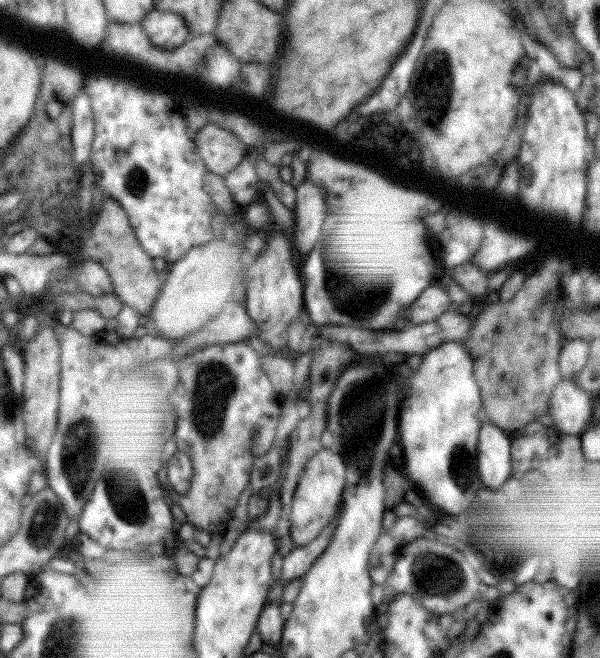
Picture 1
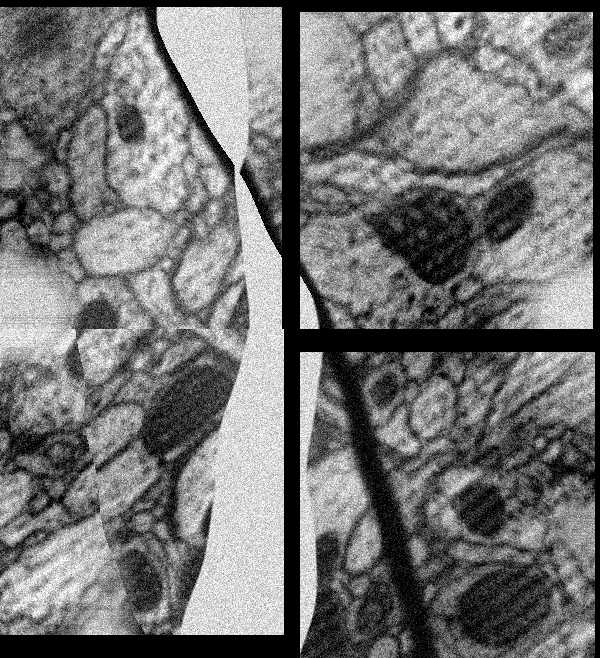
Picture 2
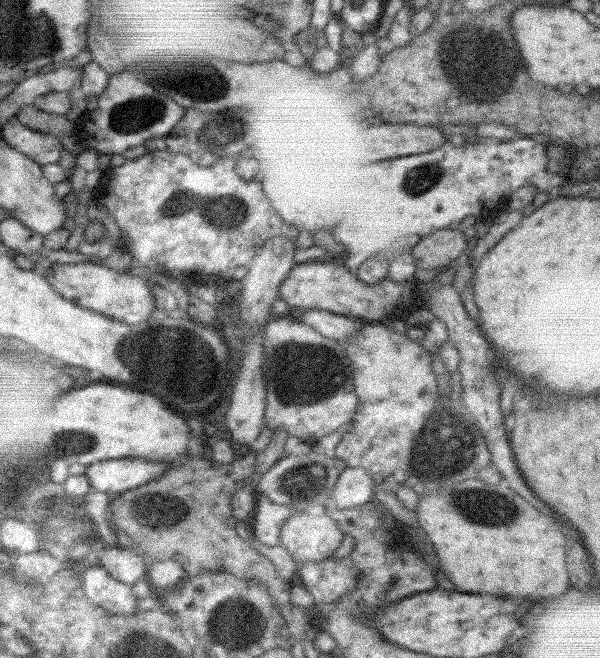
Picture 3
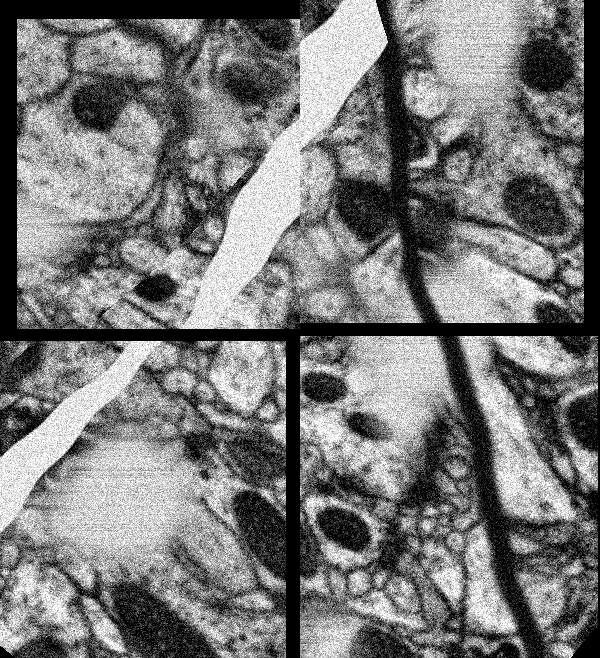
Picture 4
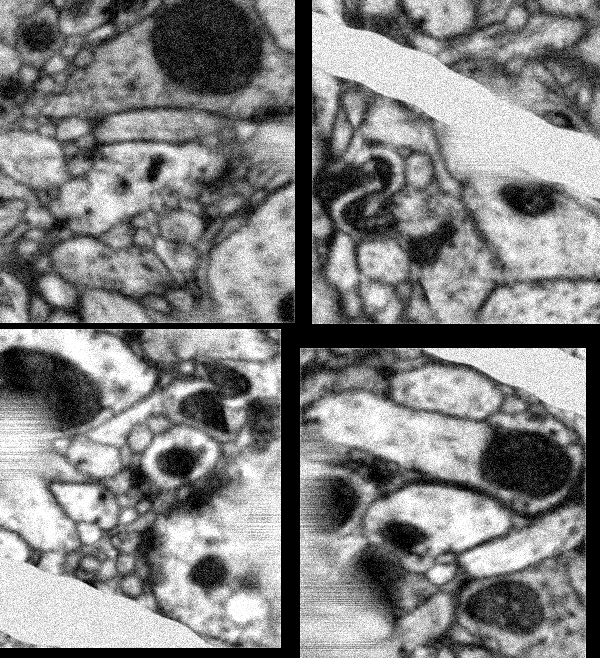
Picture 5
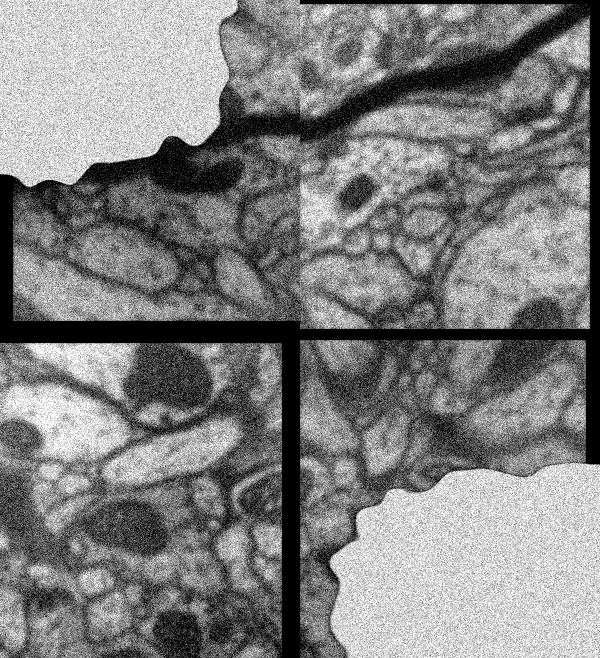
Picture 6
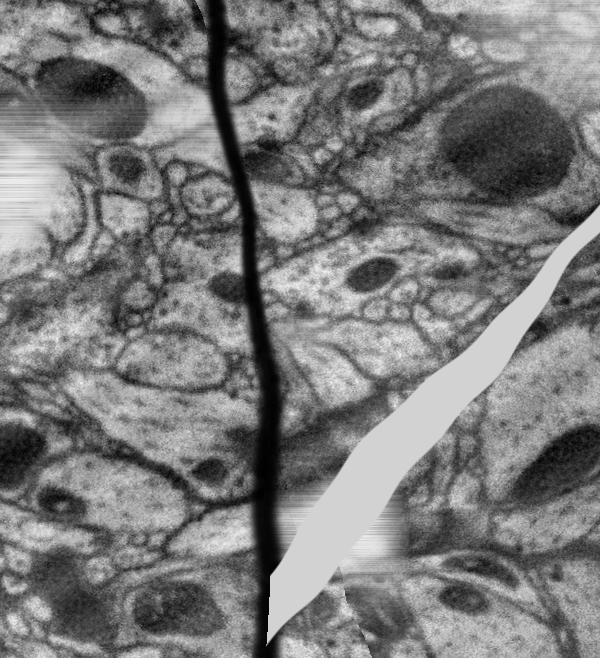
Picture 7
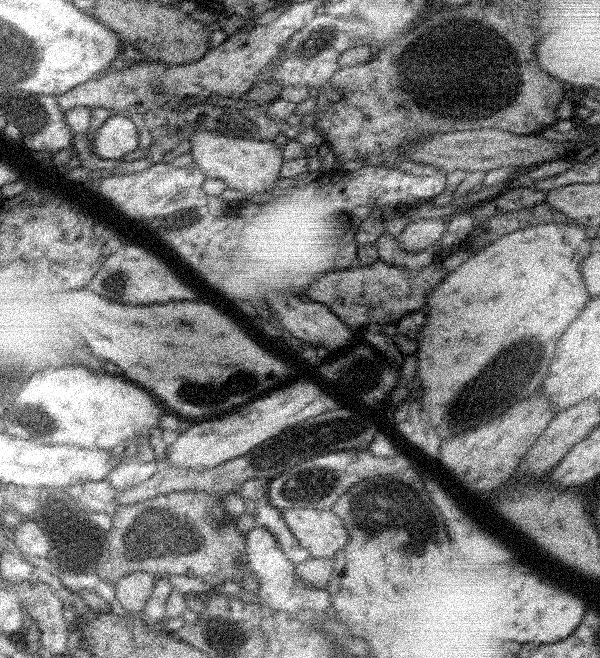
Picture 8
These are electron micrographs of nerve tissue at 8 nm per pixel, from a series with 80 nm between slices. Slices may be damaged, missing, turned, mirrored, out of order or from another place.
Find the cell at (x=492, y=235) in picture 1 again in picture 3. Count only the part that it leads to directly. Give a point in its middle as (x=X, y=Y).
(x=269, y=517)

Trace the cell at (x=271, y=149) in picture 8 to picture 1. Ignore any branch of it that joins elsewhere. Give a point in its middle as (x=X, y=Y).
(x=196, y=289)

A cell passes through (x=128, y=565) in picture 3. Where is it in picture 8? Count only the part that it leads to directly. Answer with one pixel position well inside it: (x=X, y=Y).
(x=134, y=590)

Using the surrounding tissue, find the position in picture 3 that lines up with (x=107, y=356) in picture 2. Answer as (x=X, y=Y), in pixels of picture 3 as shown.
(x=174, y=252)

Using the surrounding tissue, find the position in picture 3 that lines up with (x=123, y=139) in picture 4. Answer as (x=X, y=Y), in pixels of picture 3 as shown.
(x=520, y=320)

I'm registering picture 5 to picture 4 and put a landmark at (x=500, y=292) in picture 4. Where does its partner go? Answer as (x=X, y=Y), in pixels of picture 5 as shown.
(x=470, y=522)

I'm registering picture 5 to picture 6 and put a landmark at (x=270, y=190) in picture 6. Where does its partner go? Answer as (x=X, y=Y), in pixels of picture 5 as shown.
(x=10, y=198)

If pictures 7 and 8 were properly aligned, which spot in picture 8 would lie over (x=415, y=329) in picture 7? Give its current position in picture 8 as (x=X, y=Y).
(x=388, y=273)

